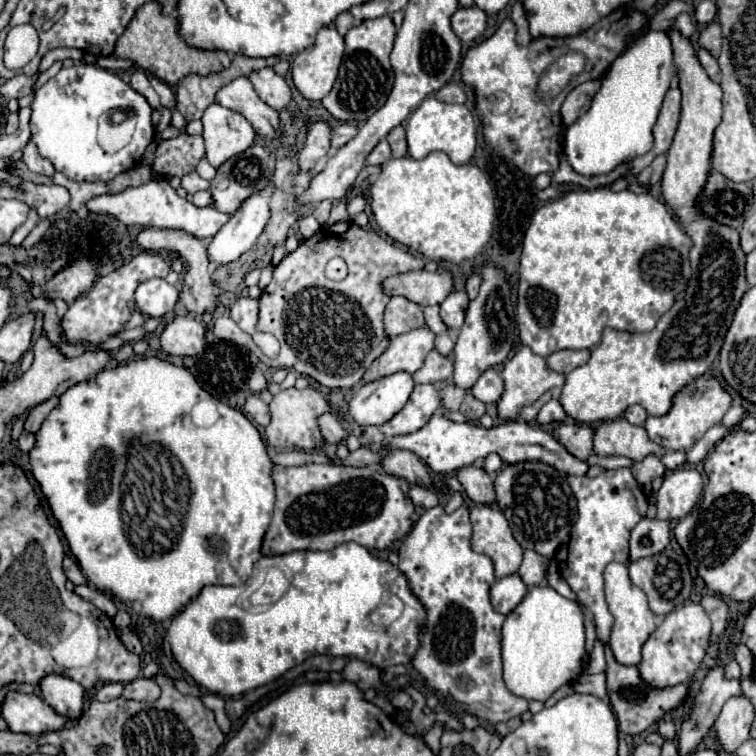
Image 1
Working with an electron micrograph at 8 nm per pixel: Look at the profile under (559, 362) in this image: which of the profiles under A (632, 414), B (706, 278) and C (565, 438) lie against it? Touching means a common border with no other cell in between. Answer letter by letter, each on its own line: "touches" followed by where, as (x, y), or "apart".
A: apart
B: touches (581, 365)
C: apart

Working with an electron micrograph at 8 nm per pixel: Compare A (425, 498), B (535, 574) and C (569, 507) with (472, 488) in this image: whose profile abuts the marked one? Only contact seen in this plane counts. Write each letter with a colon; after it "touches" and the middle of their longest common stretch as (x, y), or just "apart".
A: apart
B: apart
C: touches (494, 491)

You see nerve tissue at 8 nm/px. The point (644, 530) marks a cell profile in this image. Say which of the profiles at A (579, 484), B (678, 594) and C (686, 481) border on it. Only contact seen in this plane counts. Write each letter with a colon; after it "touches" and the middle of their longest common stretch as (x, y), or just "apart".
A: touches (629, 535)
B: touches (651, 555)
C: touches (665, 519)

